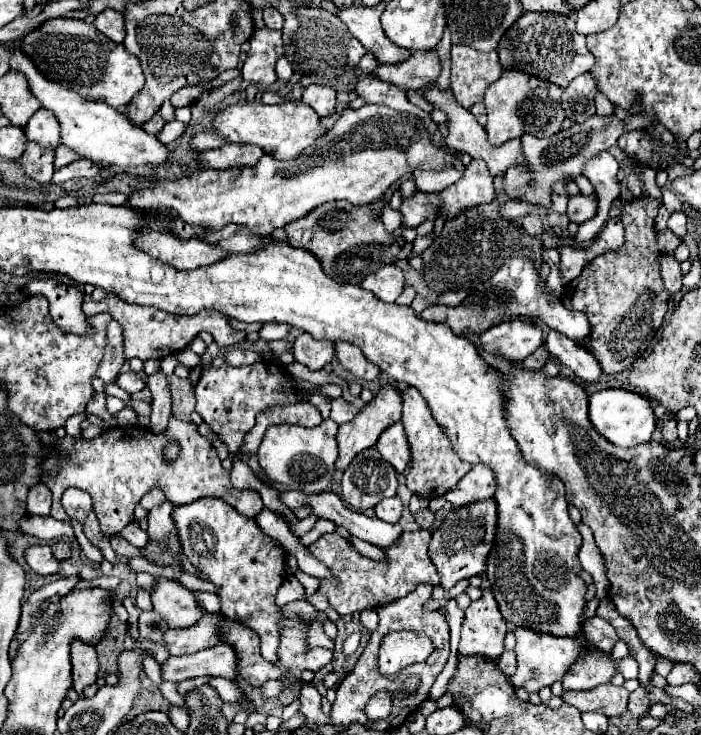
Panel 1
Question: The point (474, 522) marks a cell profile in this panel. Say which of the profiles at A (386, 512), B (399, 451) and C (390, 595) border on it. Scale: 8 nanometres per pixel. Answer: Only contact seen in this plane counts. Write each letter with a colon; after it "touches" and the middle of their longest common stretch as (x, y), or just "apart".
A: apart
B: apart
C: touches (431, 560)

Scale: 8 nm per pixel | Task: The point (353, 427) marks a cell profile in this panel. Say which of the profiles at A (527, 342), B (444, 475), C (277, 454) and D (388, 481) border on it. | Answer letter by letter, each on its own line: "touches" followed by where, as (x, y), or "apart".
A: apart
B: touches (402, 406)
C: touches (337, 448)
D: touches (355, 456)

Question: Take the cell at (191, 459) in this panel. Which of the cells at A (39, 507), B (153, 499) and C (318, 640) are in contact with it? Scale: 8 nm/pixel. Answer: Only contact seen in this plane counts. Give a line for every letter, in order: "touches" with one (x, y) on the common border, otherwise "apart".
A: touches (51, 495)
B: touches (152, 488)
C: apart

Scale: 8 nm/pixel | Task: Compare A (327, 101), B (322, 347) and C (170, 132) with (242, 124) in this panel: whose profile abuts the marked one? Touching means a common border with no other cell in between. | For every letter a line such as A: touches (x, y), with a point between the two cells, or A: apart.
A: touches (311, 107)
B: apart
C: apart

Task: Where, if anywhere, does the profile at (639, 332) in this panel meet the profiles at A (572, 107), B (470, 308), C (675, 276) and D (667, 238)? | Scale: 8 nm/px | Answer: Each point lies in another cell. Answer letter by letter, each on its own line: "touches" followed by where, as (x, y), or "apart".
A: apart
B: touches (584, 315)
C: touches (661, 275)
D: touches (657, 243)

